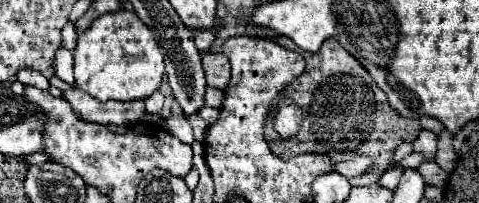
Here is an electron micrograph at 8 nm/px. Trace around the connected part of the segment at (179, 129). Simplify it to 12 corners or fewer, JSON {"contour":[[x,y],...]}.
{"contour":[[170,116],[166,130],[186,144],[195,140],[184,116]]}

